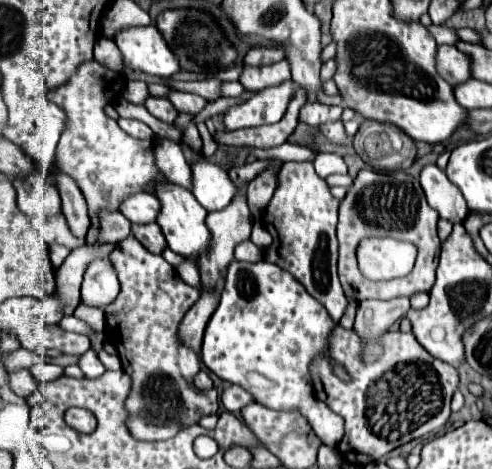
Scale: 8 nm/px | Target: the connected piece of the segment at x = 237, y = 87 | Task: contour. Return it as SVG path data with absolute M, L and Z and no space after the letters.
M233 81L233 83L223 83L221 85L221 97L239 97L243 93L243 85L239 81Z

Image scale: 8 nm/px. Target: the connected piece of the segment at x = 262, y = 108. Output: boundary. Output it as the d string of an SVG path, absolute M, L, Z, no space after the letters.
M283 81L281 85L267 87L249 101L231 107L225 113L225 127L227 131L243 129L243 127L259 127L259 125L269 125L277 123L283 119L287 105L293 97L293 81Z

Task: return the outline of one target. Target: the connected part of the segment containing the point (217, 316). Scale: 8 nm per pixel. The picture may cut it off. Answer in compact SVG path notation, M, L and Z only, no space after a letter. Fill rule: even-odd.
M233 261L231 267L227 269L221 301L205 327L201 355L203 355L203 363L219 379L241 385L261 405L267 405L271 409L297 407L309 419L319 439L325 445L335 447L343 437L343 419L313 395L313 385L309 375L309 363L311 359L315 359L315 355L325 351L325 343L327 343L327 335L331 333L331 327L335 327L335 321L327 315L327 309L317 299L307 295L305 287L291 273L267 261L259 261L259 263Z

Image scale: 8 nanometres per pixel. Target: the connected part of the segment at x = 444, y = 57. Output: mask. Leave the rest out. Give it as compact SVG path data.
M454 45L439 46L435 63L437 63L437 73L451 85L463 83L471 77L471 61L467 59L467 55L457 51Z

